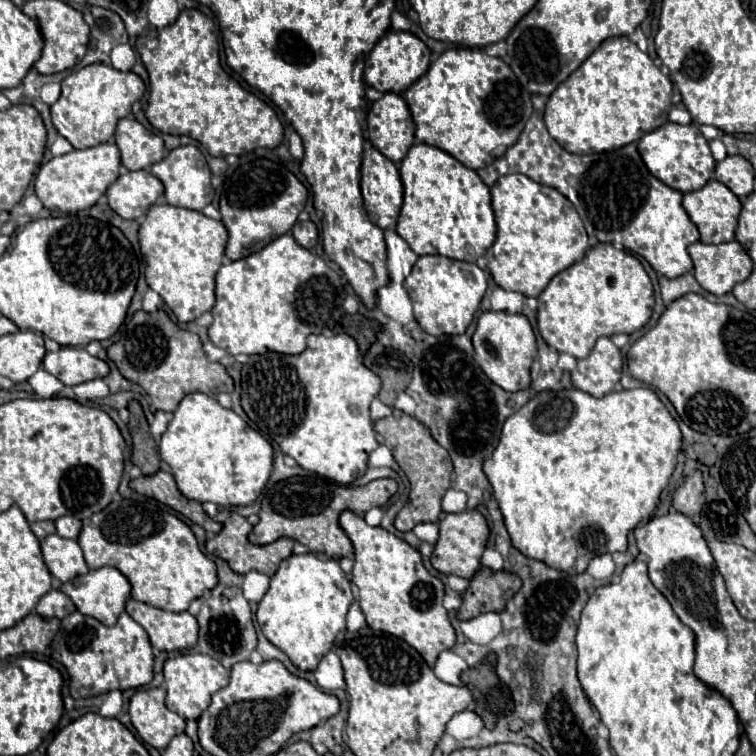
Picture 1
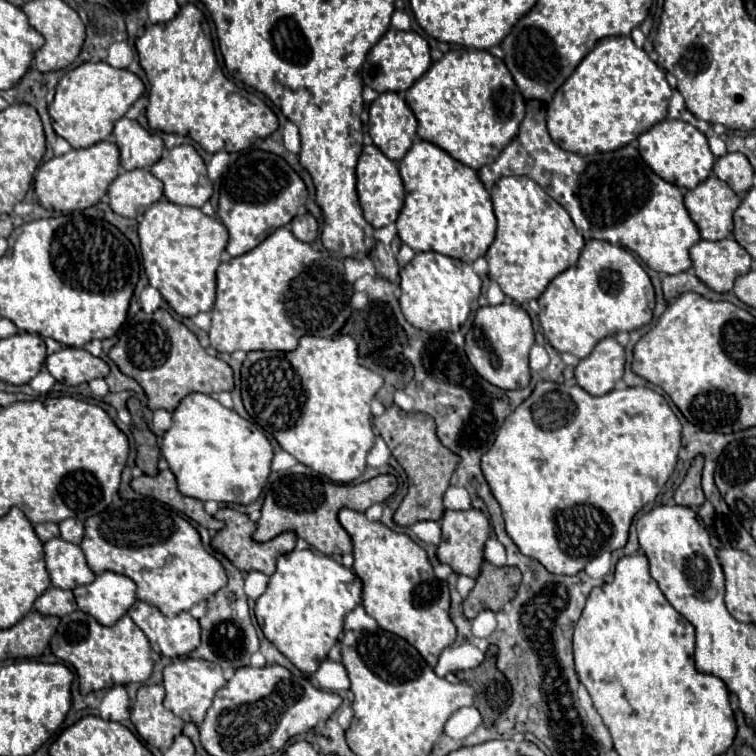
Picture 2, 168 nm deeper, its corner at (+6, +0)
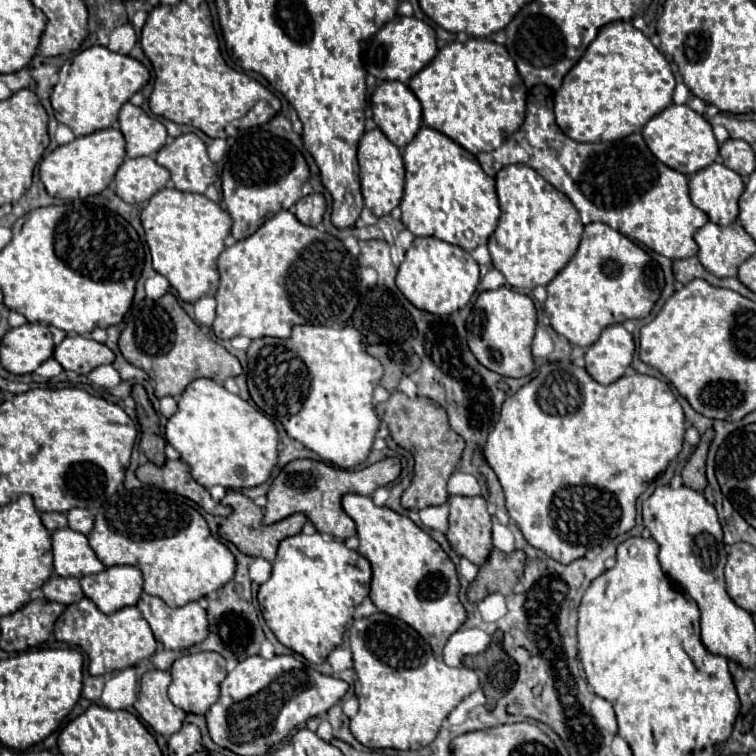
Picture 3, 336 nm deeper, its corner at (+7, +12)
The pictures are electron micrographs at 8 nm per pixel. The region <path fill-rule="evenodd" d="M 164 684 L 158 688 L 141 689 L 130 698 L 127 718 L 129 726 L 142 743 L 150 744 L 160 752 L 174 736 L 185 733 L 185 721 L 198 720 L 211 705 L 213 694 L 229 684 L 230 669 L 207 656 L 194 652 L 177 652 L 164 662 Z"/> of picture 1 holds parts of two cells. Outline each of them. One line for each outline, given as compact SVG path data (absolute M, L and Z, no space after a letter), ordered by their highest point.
M177 652L164 662L164 688L166 691L165 704L169 710L179 714L185 720L198 720L211 705L213 694L229 684L230 669L207 656L194 652Z
M164 686L141 689L130 698L127 718L129 726L142 743L150 744L160 752L174 736L185 733L185 719L169 710L165 704Z

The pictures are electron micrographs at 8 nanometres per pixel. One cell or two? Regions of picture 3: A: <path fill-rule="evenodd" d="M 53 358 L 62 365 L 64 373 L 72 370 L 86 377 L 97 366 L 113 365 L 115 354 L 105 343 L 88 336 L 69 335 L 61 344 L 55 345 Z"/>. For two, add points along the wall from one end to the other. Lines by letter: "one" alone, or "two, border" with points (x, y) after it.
A: one

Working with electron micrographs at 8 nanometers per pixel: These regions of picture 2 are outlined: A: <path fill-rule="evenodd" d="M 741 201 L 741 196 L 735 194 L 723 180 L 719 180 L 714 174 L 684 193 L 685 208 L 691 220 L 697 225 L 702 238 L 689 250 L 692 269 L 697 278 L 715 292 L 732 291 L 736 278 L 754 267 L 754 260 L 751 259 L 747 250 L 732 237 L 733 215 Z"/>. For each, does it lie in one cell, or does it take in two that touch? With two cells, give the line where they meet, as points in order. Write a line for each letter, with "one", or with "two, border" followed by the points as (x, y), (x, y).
A: two, border (731, 237), (727, 236), (715, 240), (702, 239)

